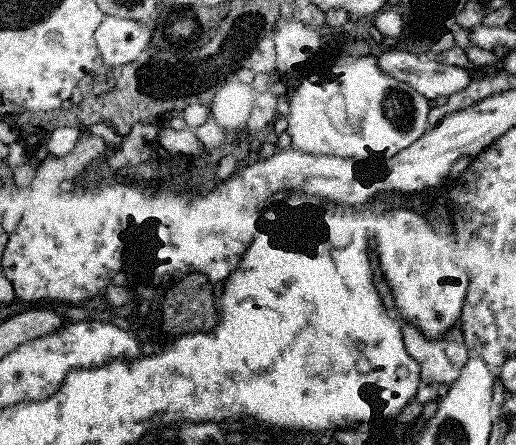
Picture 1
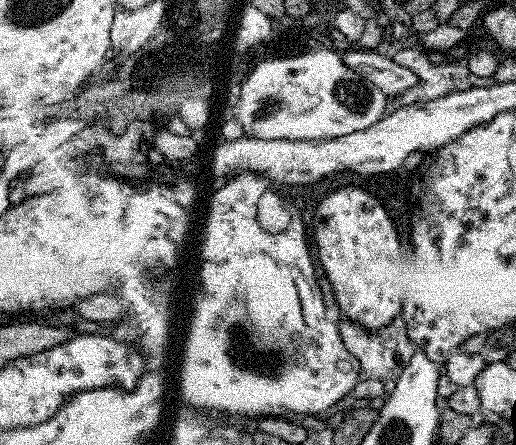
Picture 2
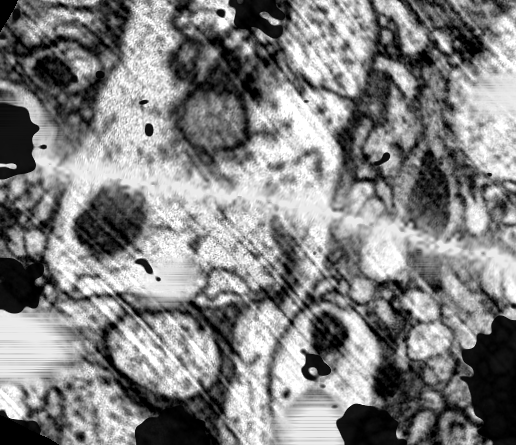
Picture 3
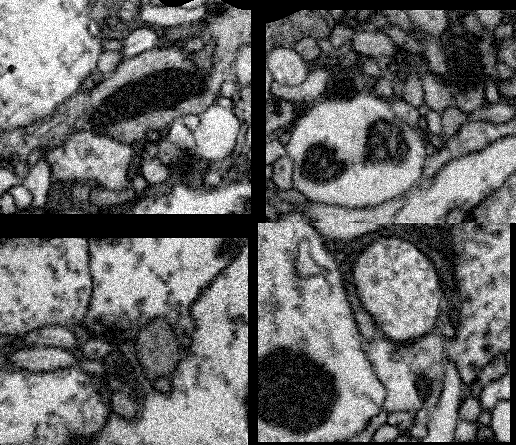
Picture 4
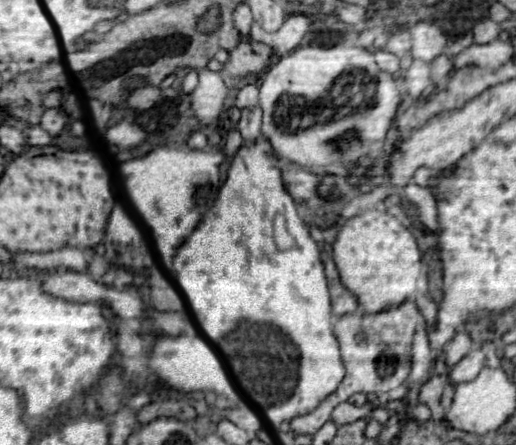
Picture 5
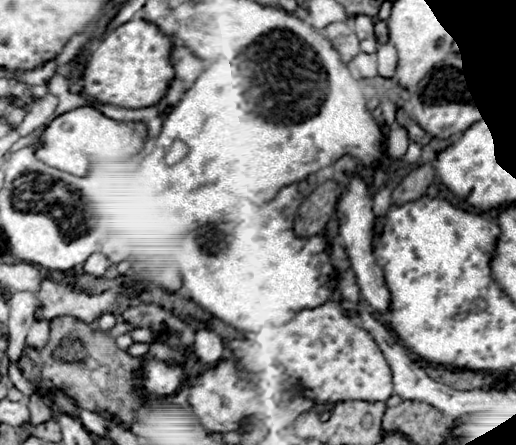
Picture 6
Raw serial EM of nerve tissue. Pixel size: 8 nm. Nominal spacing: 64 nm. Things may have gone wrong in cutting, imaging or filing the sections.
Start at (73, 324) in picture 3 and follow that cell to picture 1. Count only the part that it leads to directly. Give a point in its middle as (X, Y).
(442, 361)

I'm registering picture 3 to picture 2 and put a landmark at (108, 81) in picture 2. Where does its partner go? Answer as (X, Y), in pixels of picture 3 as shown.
(441, 152)

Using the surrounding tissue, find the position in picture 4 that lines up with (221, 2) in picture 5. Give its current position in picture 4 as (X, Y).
(221, 38)

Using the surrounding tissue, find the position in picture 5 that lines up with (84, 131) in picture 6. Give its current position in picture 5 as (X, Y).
(352, 176)

